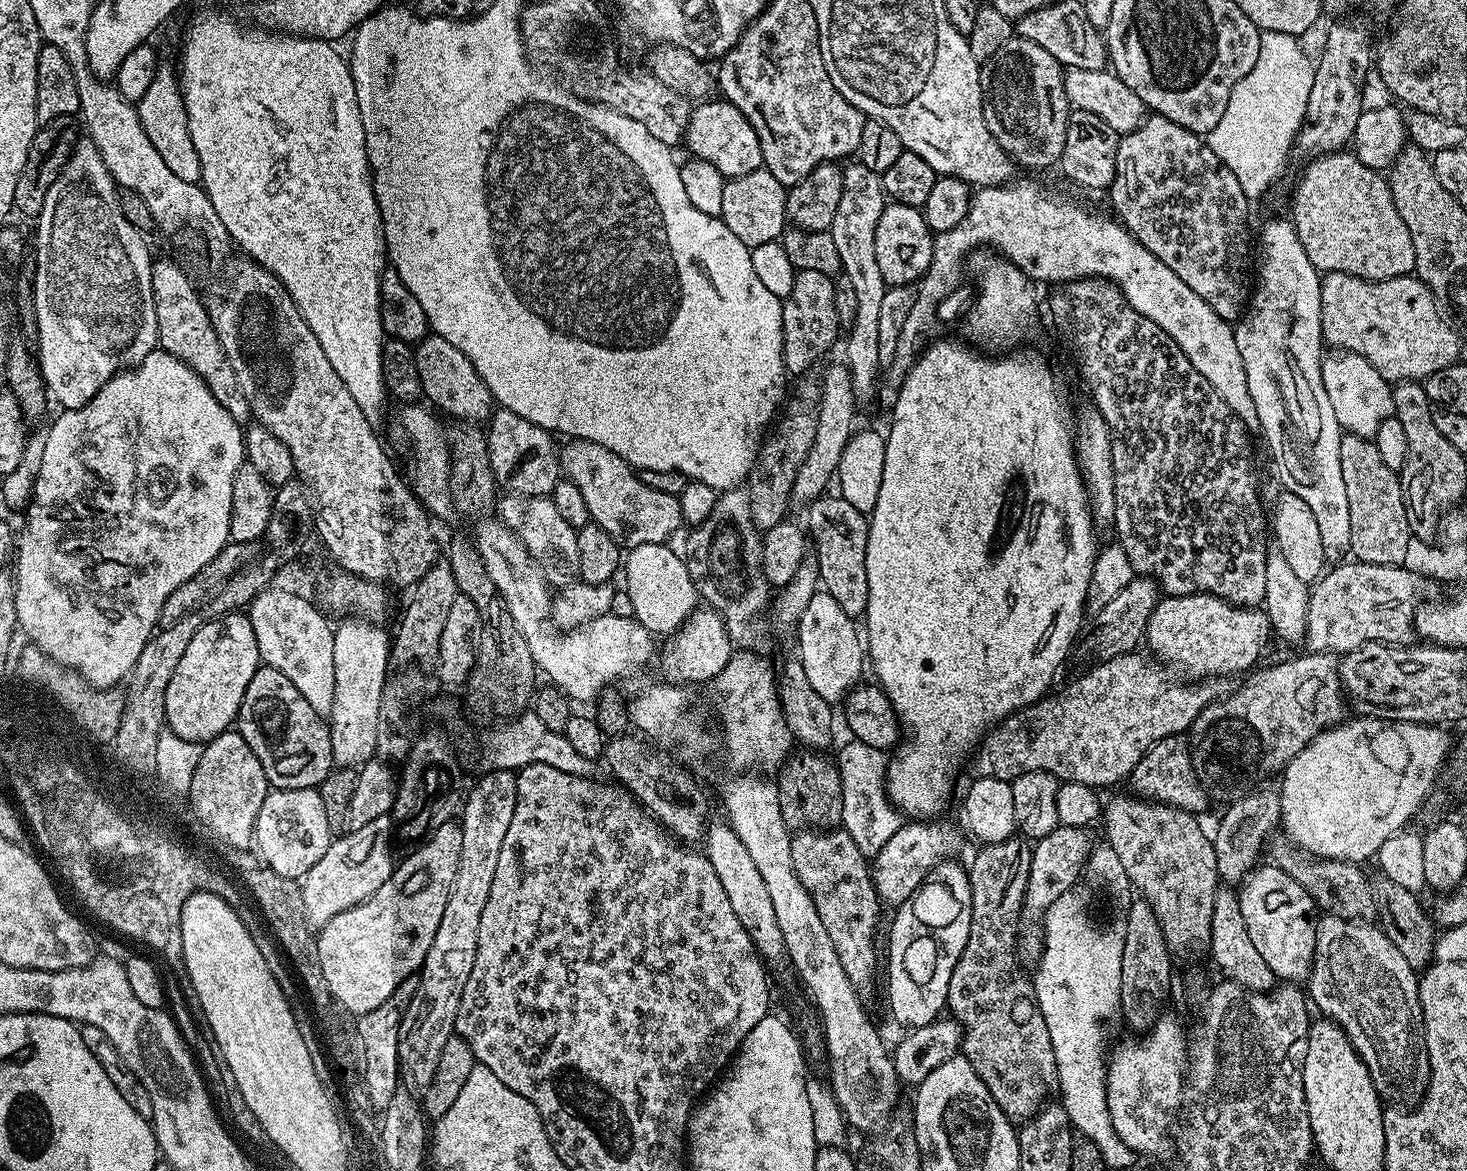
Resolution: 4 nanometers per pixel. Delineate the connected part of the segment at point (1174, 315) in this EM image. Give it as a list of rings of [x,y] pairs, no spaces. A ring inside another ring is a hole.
[[[1009,182],[1007,184],[990,184],[980,186],[973,191],[972,201],[966,210],[966,218],[954,226],[954,230],[935,233],[932,242],[932,261],[926,270],[926,274],[921,276],[915,285],[916,297],[914,306],[910,306],[910,315],[906,318],[906,323],[902,325],[902,334],[898,334],[898,346],[894,350],[894,358],[886,365],[886,376],[893,386],[899,386],[904,383],[904,376],[916,363],[916,357],[928,347],[930,341],[937,335],[936,323],[939,322],[940,303],[955,290],[960,284],[960,263],[965,263],[966,258],[971,257],[977,250],[987,246],[995,250],[999,255],[1007,258],[1018,270],[1022,270],[1033,282],[1048,284],[1047,286],[1059,286],[1068,284],[1071,280],[1083,280],[1085,278],[1099,278],[1109,280],[1120,289],[1120,292],[1126,298],[1126,302],[1138,314],[1150,318],[1163,330],[1190,358],[1194,370],[1214,386],[1218,398],[1230,406],[1230,410],[1243,422],[1244,427],[1249,430],[1256,430],[1260,427],[1258,410],[1254,410],[1254,398],[1250,398],[1248,387],[1246,386],[1246,366],[1242,366],[1242,354],[1238,354],[1238,342],[1233,325],[1224,320],[1166,262],[1154,258],[1142,242],[1138,242],[1134,237],[1124,229],[1123,224],[1115,219],[1107,220],[1104,216],[1099,216],[1096,212],[1087,212],[1080,204],[1075,204],[1072,200],[1059,200],[1056,196],[1047,196],[1040,192],[1036,184],[1016,184]]]

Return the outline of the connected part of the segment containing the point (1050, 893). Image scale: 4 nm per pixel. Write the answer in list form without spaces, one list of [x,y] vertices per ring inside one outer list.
[[[1057,826],[1050,834],[1041,840],[1035,841],[1032,851],[1032,861],[1028,871],[1028,889],[1024,895],[1022,911],[1027,916],[1042,920],[1044,911],[1064,891],[1071,889],[1076,879],[1085,871],[1085,864],[1092,852],[1093,838],[1088,837],[1087,827],[1075,828],[1074,826]]]

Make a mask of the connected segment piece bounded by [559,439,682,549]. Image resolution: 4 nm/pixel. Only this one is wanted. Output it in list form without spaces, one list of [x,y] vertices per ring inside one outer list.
[[[569,439],[565,444],[568,445],[565,448],[563,445],[559,449],[563,475],[570,482],[574,482],[578,490],[582,490],[582,499],[586,502],[591,523],[602,526],[602,530],[613,536],[617,544],[625,549],[637,548],[643,544],[662,544],[671,541],[671,536],[682,528],[680,497],[662,494],[662,490],[653,490],[650,486],[646,486],[646,482],[640,480],[637,469],[622,458],[618,458],[618,454],[606,450],[606,446],[589,440],[573,439]]]

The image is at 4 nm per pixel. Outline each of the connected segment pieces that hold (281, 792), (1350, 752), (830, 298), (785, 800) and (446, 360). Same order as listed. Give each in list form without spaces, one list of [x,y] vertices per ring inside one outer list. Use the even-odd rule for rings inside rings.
[[[278,788],[269,791],[268,797],[262,802],[262,810],[258,810],[254,837],[255,851],[270,870],[276,871],[288,879],[299,881],[303,878],[311,867],[322,858],[333,839],[334,826],[326,818],[326,810],[322,806],[322,798],[317,789],[286,790]]]
[[[1351,718],[1327,728],[1325,732],[1319,732],[1299,754],[1283,769],[1284,781],[1279,781],[1278,787],[1281,796],[1282,831],[1288,836],[1287,839],[1295,844],[1299,851],[1321,860],[1351,860],[1353,862],[1371,861],[1376,851],[1386,842],[1386,838],[1393,836],[1395,832],[1403,832],[1413,823],[1414,817],[1424,803],[1425,798],[1437,787],[1441,779],[1441,768],[1448,759],[1450,741],[1444,733],[1443,727],[1435,724],[1415,724],[1414,722],[1402,722],[1401,720],[1382,720],[1379,718]]]
[[[799,270],[794,278],[794,290],[782,300],[782,342],[784,343],[784,370],[789,377],[808,372],[842,336],[838,310],[834,307],[833,277],[819,270]]]
[[[799,750],[793,751],[789,755],[788,759],[785,760],[783,768],[779,769],[778,775],[775,777],[774,783],[776,789],[778,790],[778,807],[782,809],[782,818],[786,822],[786,826],[789,830],[827,830],[830,828],[835,828],[841,823],[842,820],[842,782],[839,778],[839,770],[837,768],[837,761],[830,758],[827,760],[827,755],[821,754],[816,750],[800,750],[804,752],[799,752]]]
[[[429,334],[415,345],[414,351],[418,378],[422,382],[422,396],[433,409],[441,408],[446,415],[452,416],[448,418],[453,421],[484,422],[491,417],[494,411],[494,401],[490,390],[486,382],[482,382],[478,370],[474,370],[470,358],[466,358],[466,354],[458,350],[458,346],[450,346],[446,338]]]

